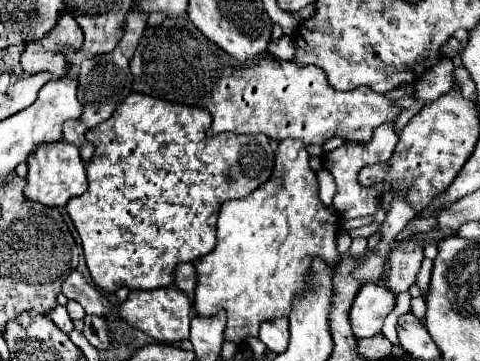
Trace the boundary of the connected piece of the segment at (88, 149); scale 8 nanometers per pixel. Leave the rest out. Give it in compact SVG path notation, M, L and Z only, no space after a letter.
M71 121L71 123L65 123L65 125L63 125L63 141L75 145L75 147L79 149L79 153L81 153L81 159L83 159L85 165L87 165L87 161L89 161L91 155L93 155L93 147L91 147L91 143L85 139L85 131L87 131L87 127L83 127L79 121Z

